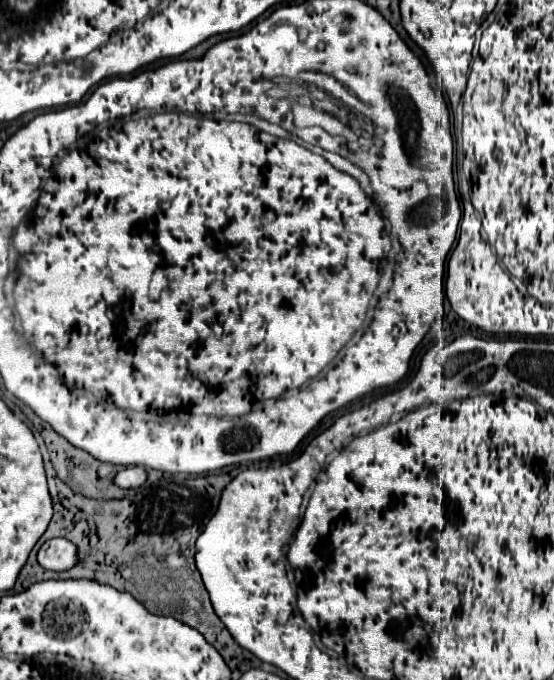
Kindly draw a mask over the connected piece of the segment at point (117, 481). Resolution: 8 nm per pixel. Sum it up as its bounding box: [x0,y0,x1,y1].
[114,466,146,488]

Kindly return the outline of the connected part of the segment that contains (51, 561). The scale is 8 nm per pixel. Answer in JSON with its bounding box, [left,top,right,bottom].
[38,538,76,570]

